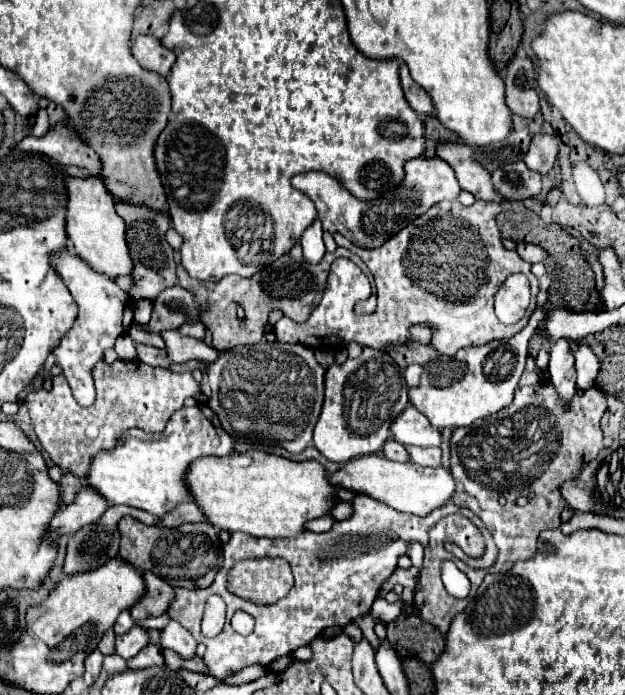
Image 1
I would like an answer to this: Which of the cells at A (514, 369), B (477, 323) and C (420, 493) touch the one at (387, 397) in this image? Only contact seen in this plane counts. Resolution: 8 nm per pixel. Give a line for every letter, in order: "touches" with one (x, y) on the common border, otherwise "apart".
A: touches (408, 396)
B: touches (373, 348)
C: touches (362, 456)

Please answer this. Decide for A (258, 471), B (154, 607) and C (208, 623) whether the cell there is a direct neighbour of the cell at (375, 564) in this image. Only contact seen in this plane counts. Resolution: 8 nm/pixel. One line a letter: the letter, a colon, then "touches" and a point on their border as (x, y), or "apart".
A: touches (267, 537)
B: touches (173, 599)
C: touches (203, 616)

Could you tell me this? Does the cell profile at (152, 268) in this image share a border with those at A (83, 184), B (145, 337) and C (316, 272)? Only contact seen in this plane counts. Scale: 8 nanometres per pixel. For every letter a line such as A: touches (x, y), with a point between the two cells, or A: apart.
A: touches (125, 237)
B: apart
C: touches (176, 273)

